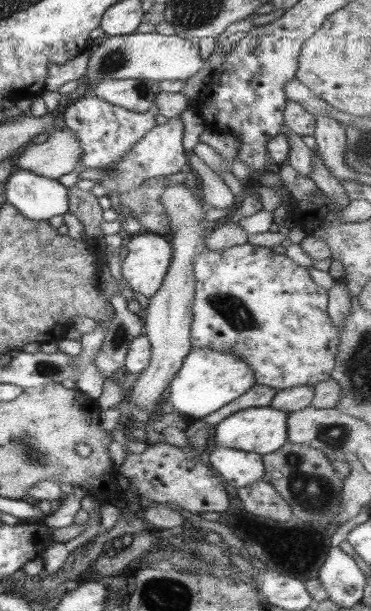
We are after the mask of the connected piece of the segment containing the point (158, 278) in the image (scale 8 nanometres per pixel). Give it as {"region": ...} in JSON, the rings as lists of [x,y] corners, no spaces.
{"region":[[[155,232],[131,236],[128,254],[121,264],[121,273],[132,292],[152,299],[162,285],[171,262],[168,237]]]}

